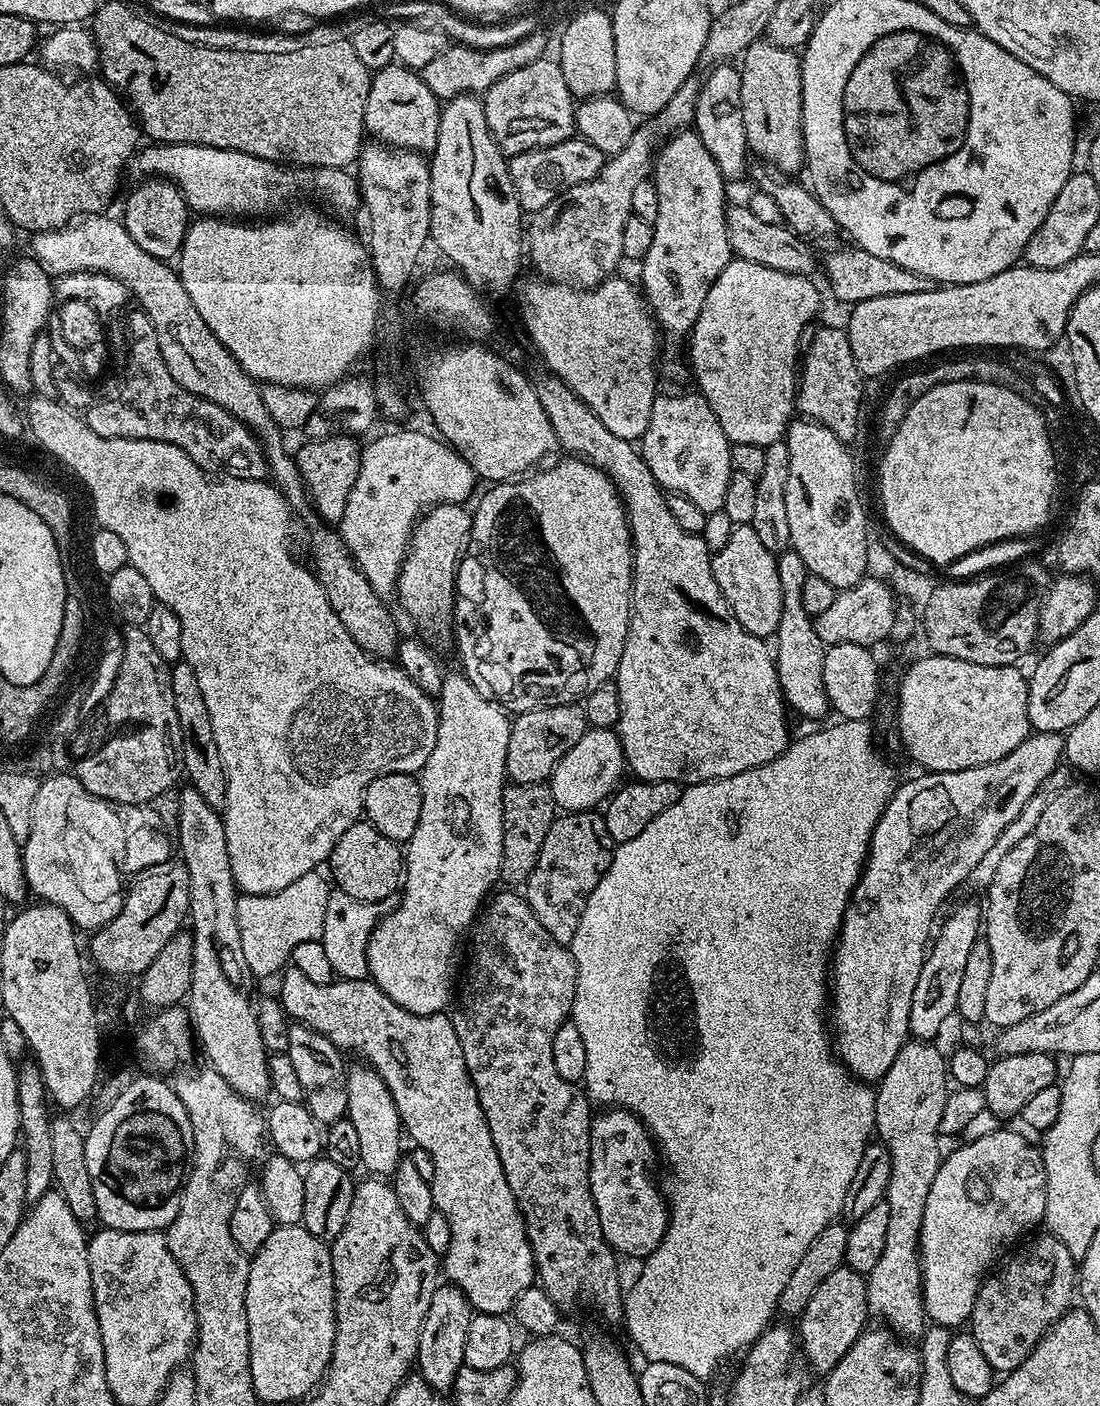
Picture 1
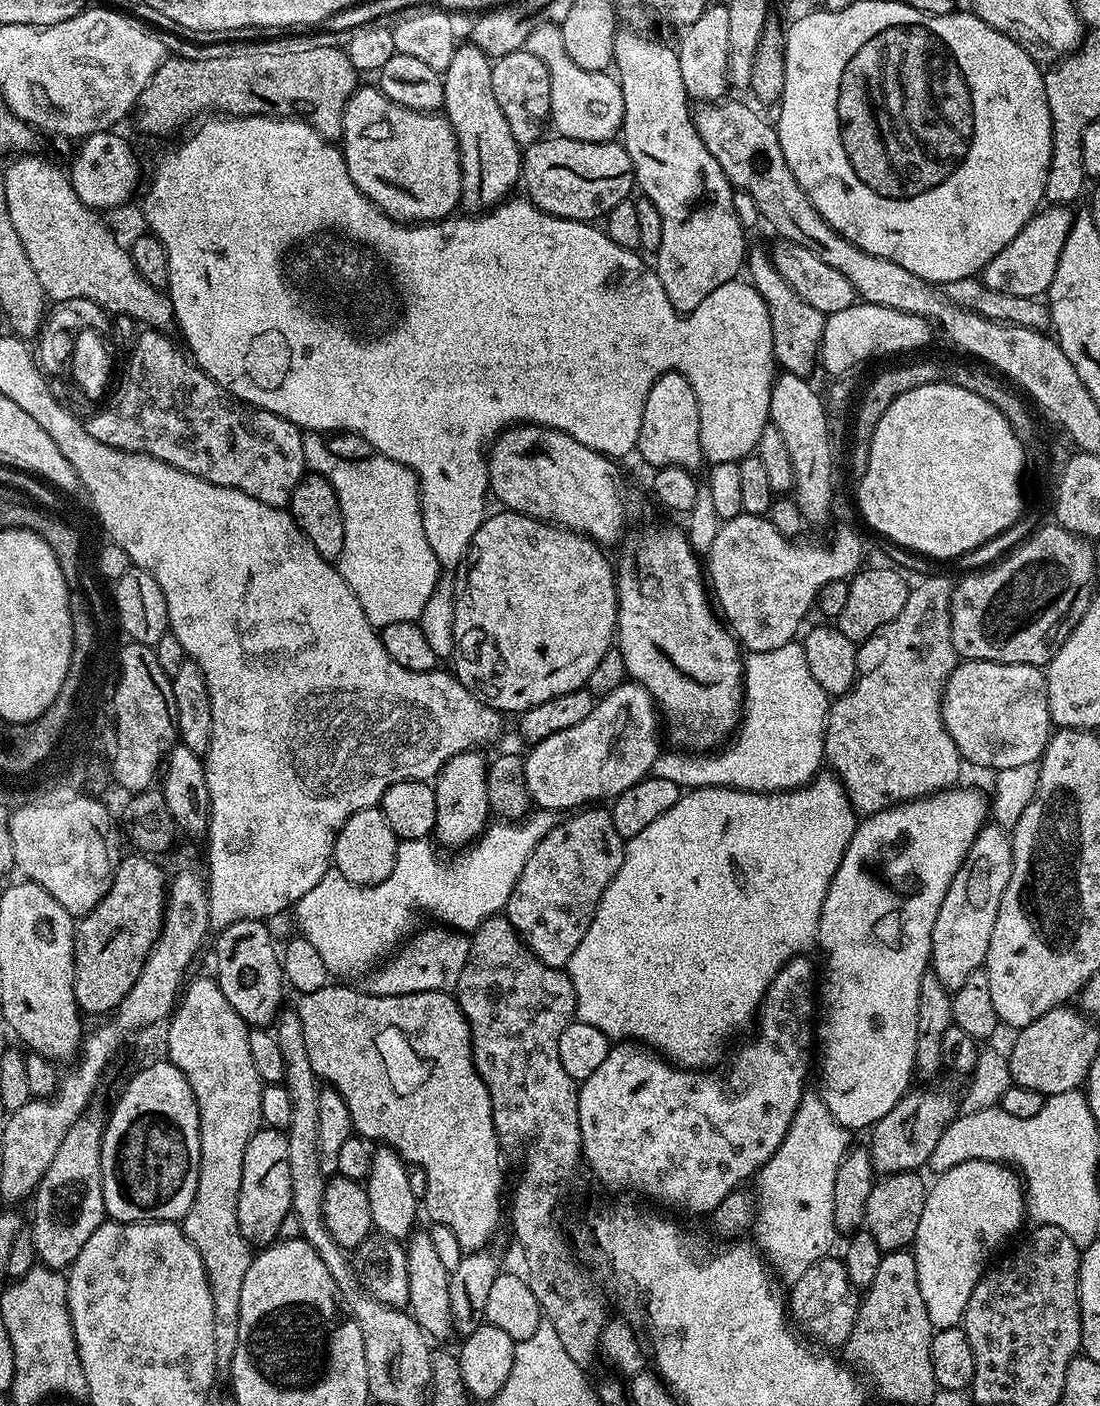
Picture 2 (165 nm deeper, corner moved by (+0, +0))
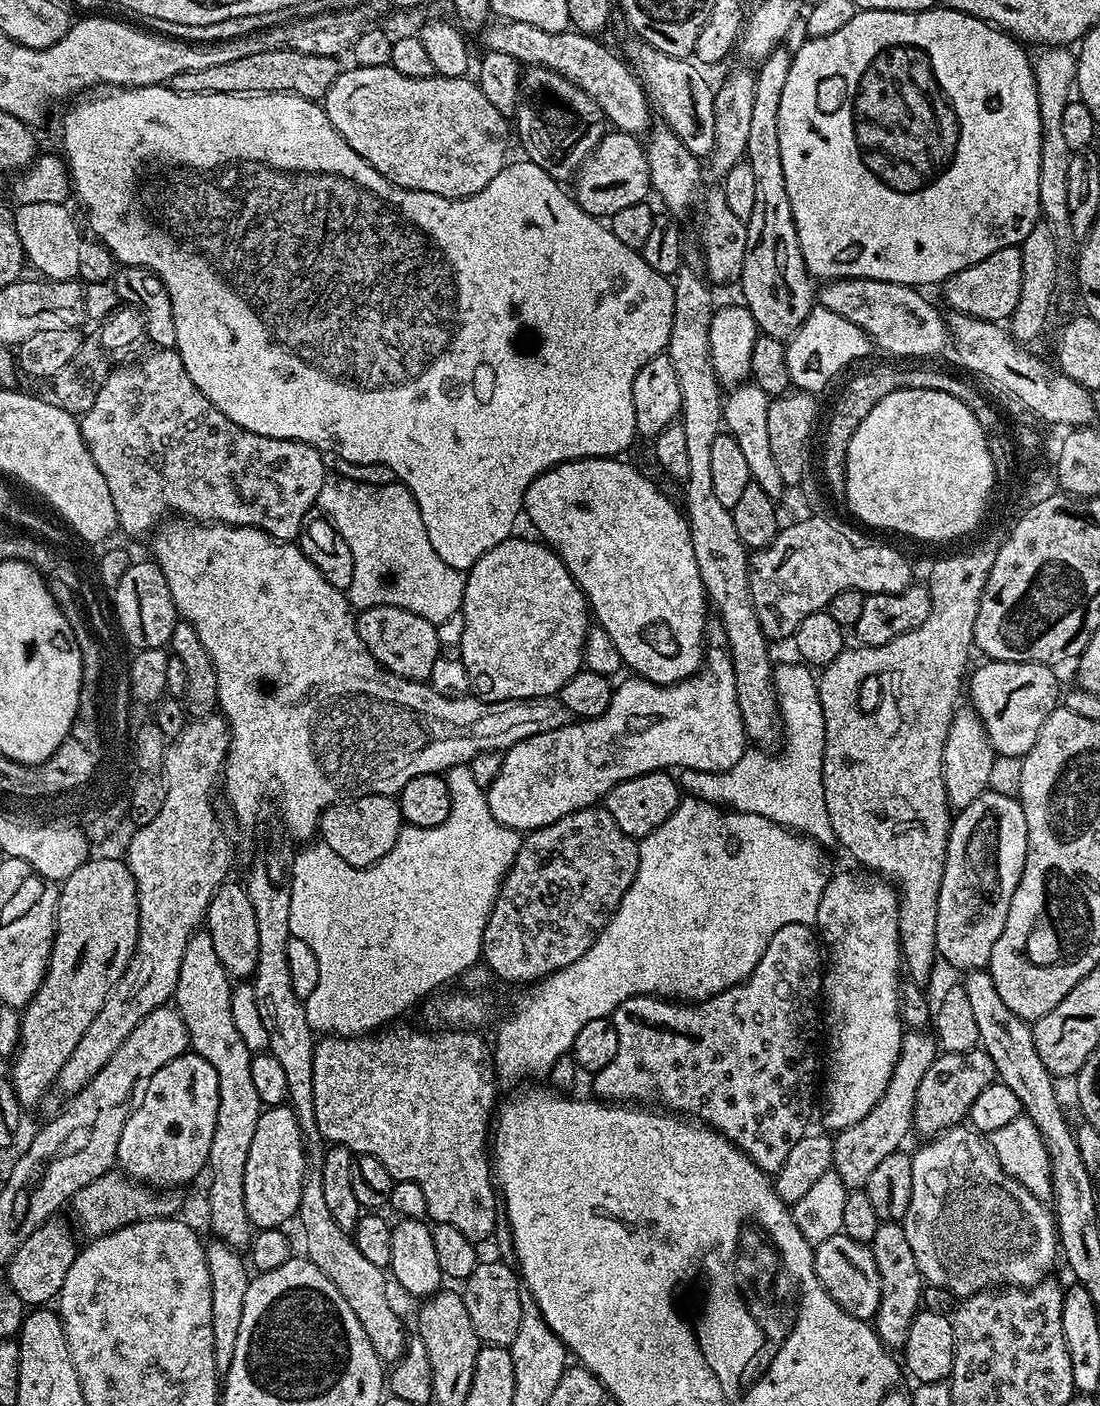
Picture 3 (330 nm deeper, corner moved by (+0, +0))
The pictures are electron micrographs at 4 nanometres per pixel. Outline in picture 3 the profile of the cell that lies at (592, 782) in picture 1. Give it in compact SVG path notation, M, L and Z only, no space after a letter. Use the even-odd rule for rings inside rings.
M709 619L706 629L706 663L690 678L677 684L655 684L649 680L628 678L612 689L606 714L593 720L577 719L550 734L534 734L504 752L502 770L486 790L490 814L502 826L515 828L521 834L550 826L566 814L599 805L614 786L647 772L661 770L698 770L725 772L738 763L749 747L744 732L742 710L738 710L738 690L734 686L734 662L728 649L728 638L719 619Z

